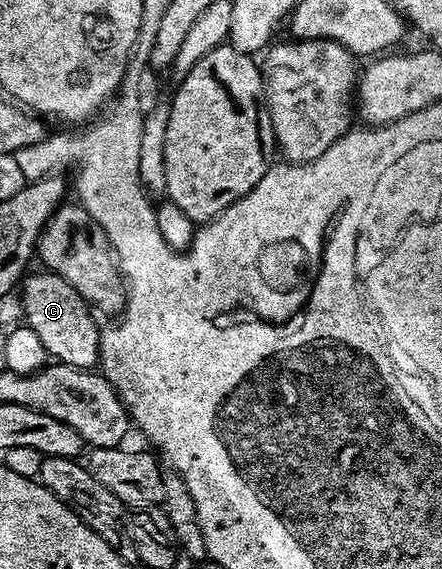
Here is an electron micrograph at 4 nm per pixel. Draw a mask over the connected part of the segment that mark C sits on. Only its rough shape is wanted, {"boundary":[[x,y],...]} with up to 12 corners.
{"boundary":[[49,272],[20,286],[25,325],[61,365],[99,365],[80,292]]}

